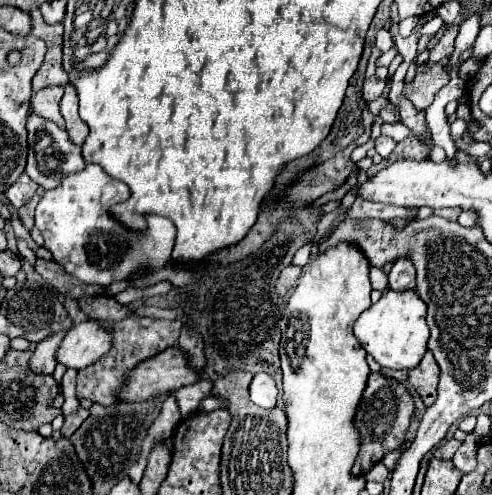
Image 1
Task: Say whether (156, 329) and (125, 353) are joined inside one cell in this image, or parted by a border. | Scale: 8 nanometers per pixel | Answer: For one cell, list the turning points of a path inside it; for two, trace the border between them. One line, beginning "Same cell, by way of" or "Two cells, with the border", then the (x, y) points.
Same cell, by way of (142, 341)

